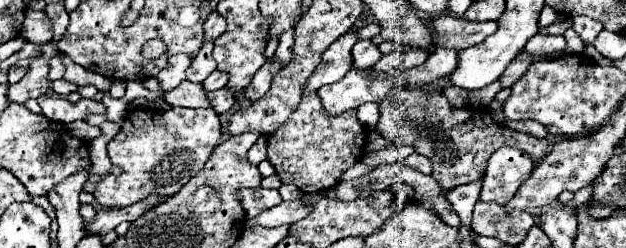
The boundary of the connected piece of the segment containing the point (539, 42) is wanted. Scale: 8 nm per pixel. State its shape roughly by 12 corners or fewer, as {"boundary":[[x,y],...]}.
{"boundary":[[542,32],[524,48],[530,54],[552,54],[566,50],[564,36]]}

